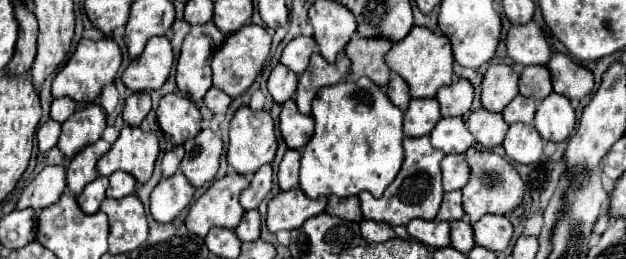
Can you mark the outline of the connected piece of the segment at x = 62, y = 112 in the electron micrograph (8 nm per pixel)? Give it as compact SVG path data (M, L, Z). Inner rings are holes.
M57 98L51 104L51 118L55 122L65 122L75 112L75 102L71 98Z

